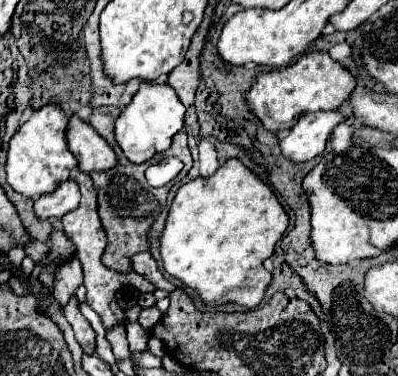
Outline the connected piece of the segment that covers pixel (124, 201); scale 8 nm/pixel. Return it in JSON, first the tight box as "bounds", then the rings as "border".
{"bounds":[91,106,171,272],"border":[[[101,106],[101,108],[93,110],[91,126],[115,150],[117,164],[111,170],[91,174],[91,178],[93,178],[93,184],[95,184],[97,196],[99,196],[99,218],[101,218],[101,224],[105,228],[105,234],[107,234],[107,248],[105,248],[101,260],[107,268],[111,268],[115,272],[127,272],[127,270],[131,270],[131,256],[137,254],[137,252],[149,250],[147,232],[149,232],[155,216],[163,210],[165,200],[167,200],[167,192],[169,192],[171,186],[151,188],[149,182],[145,180],[145,170],[155,162],[155,158],[151,158],[143,164],[131,164],[125,158],[125,154],[119,148],[119,144],[115,142],[115,134],[113,134],[113,124],[115,124],[119,112],[121,110],[117,106]]]}

